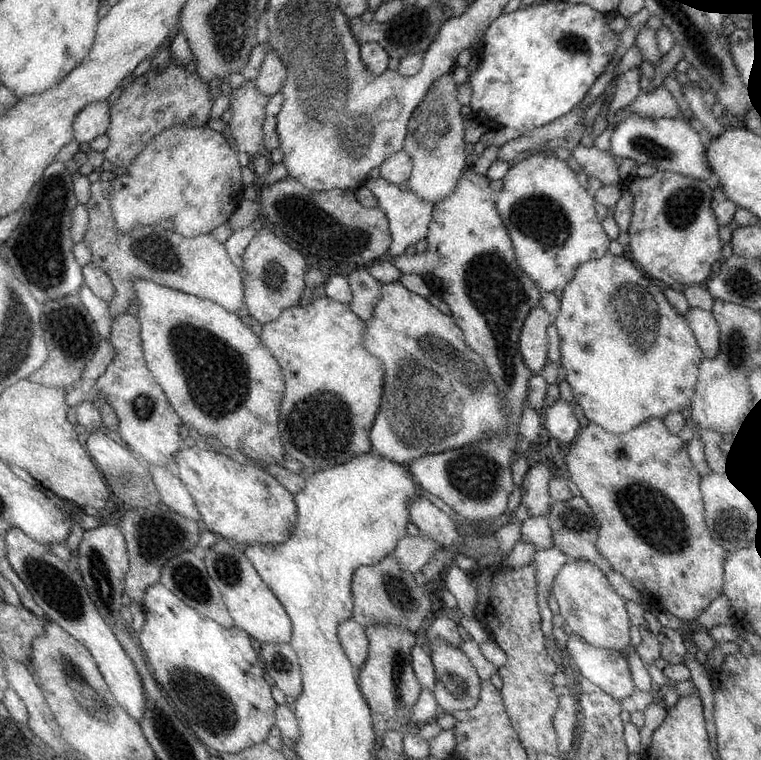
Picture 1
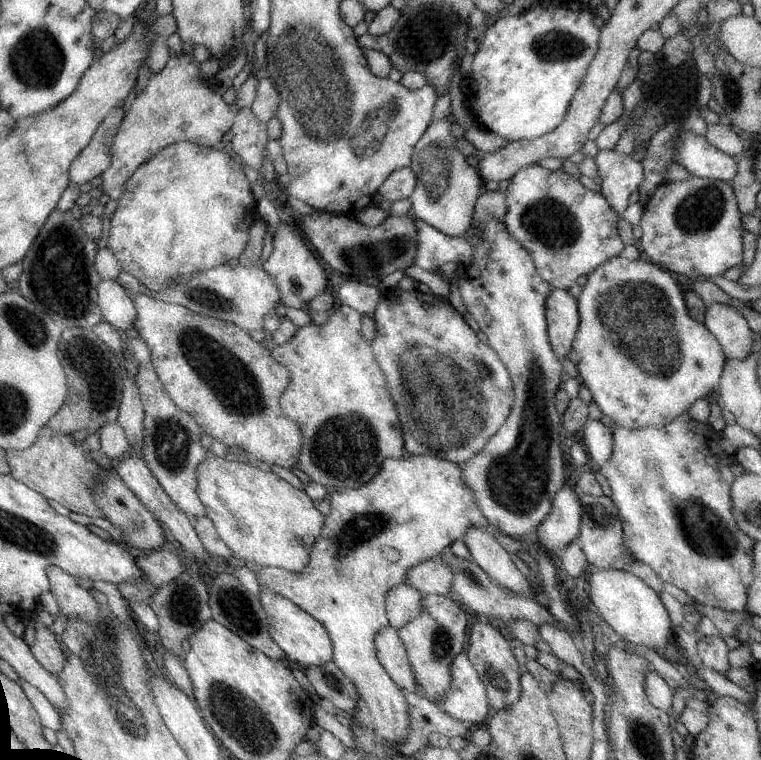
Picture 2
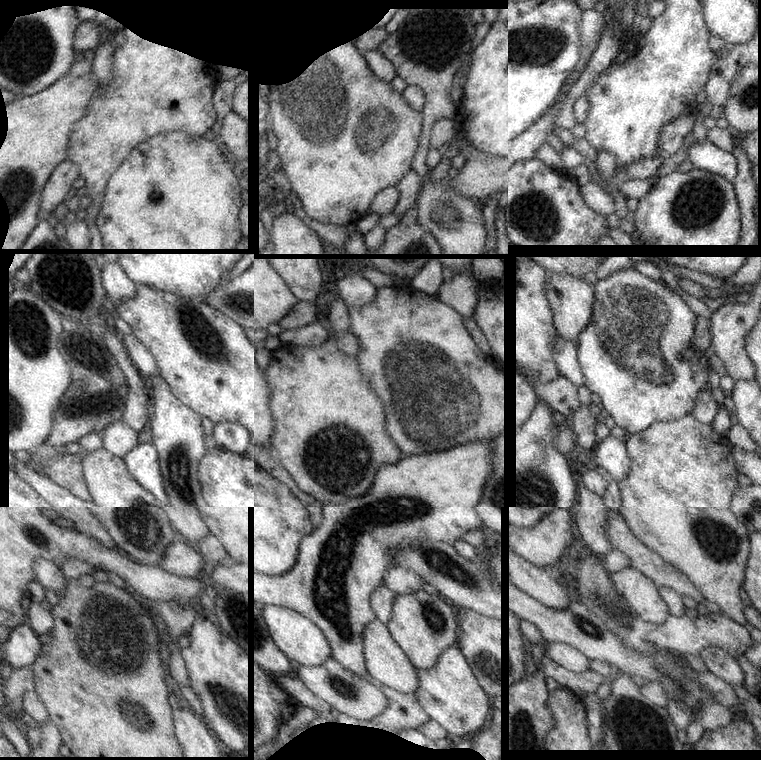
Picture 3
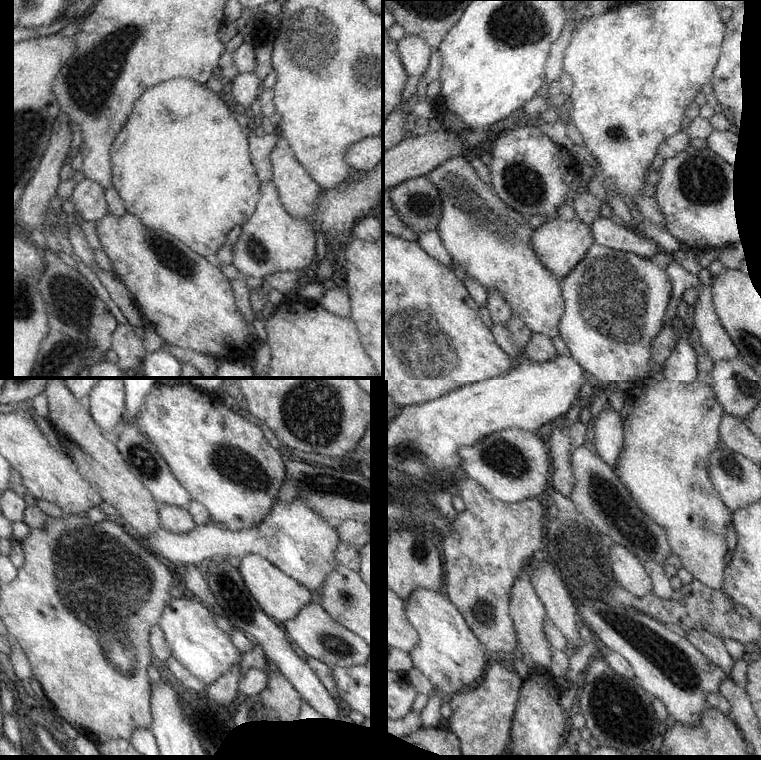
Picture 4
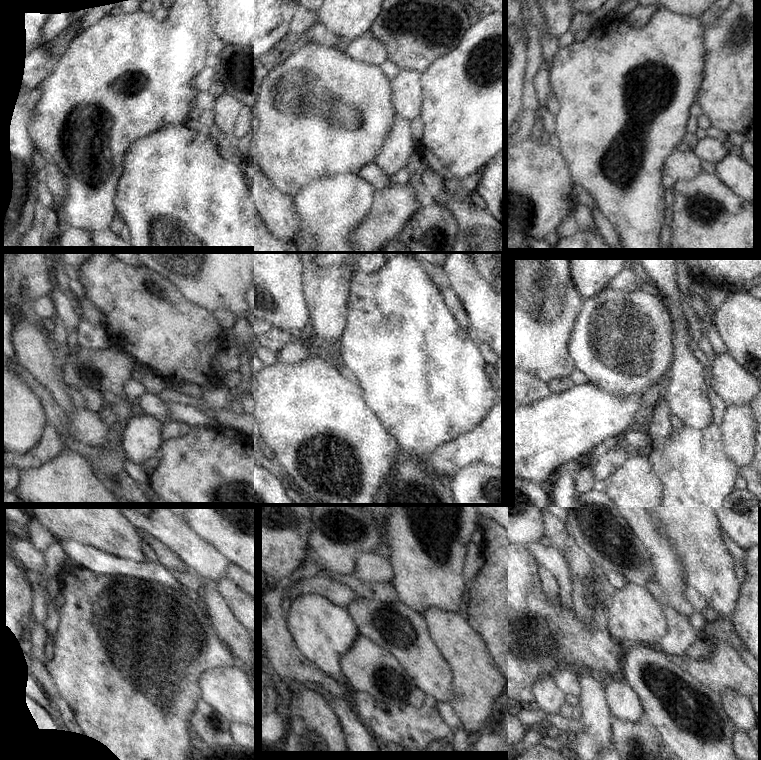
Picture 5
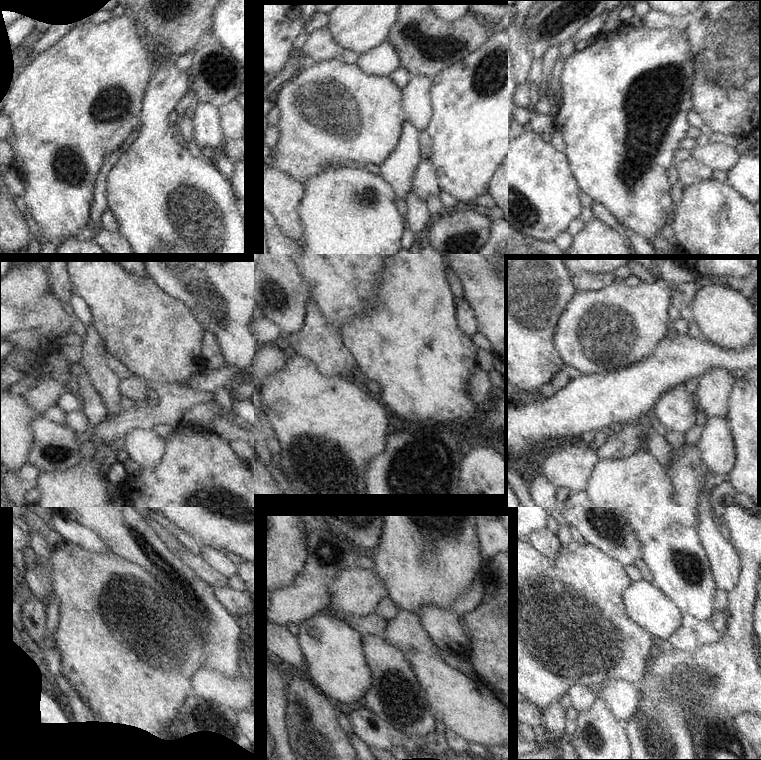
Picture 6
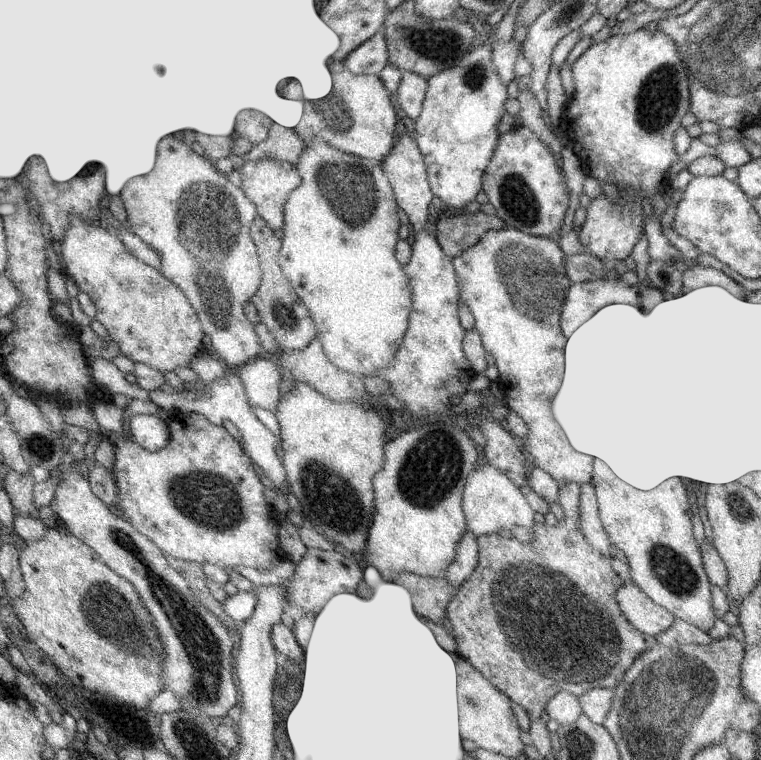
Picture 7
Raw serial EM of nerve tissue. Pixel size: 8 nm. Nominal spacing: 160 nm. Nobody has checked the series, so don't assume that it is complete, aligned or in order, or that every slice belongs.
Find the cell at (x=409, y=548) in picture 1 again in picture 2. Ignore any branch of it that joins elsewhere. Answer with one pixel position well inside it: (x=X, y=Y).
(x=434, y=577)

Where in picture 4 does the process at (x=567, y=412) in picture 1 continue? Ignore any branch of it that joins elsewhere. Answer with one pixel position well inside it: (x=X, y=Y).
(x=607, y=428)

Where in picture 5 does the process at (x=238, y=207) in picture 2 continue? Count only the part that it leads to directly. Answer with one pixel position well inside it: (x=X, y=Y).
(x=193, y=215)

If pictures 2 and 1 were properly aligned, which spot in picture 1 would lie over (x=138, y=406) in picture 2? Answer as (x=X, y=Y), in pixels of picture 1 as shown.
(x=111, y=376)

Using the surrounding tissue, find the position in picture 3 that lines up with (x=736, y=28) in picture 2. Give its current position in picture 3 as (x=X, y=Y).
(x=732, y=19)

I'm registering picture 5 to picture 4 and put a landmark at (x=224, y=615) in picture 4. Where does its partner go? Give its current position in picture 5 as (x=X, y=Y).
(x=266, y=656)

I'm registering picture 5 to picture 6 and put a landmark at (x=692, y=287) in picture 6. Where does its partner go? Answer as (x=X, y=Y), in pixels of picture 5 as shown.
(x=704, y=287)

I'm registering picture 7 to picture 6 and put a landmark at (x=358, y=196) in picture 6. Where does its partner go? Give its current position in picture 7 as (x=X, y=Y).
(x=348, y=191)

